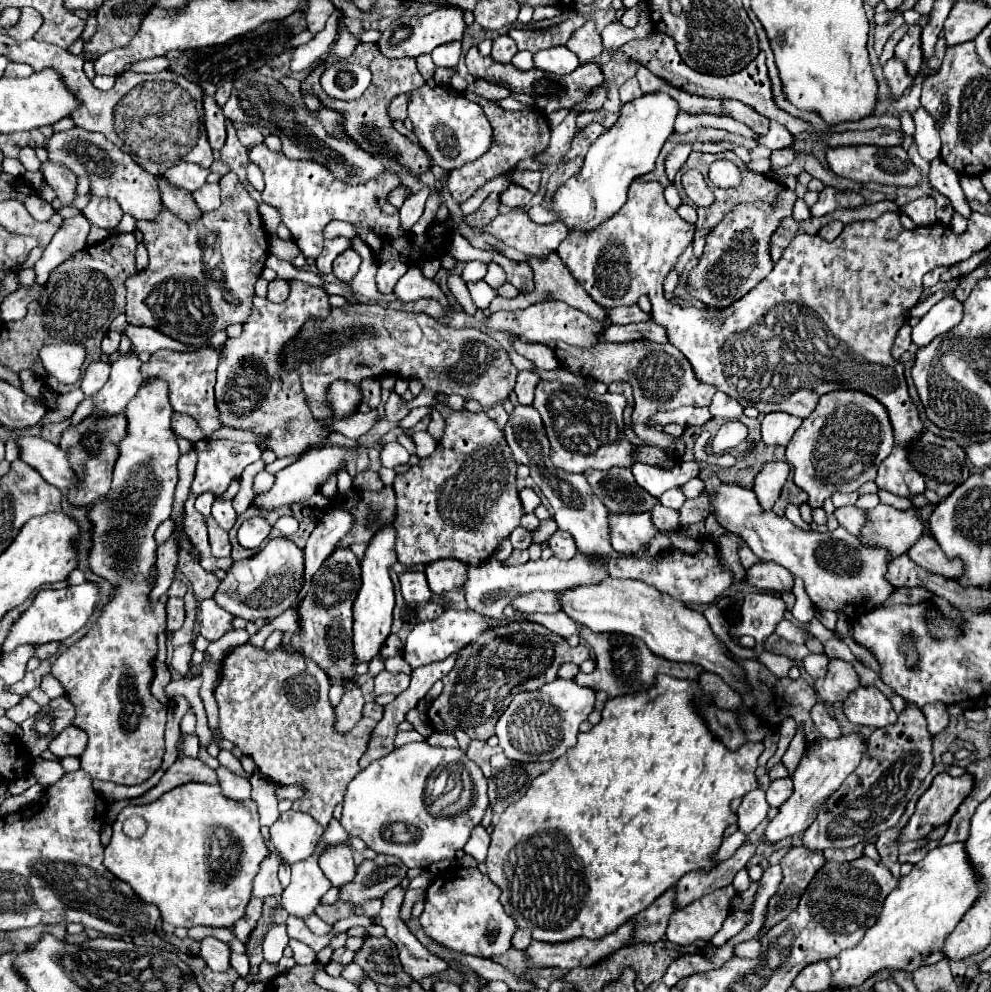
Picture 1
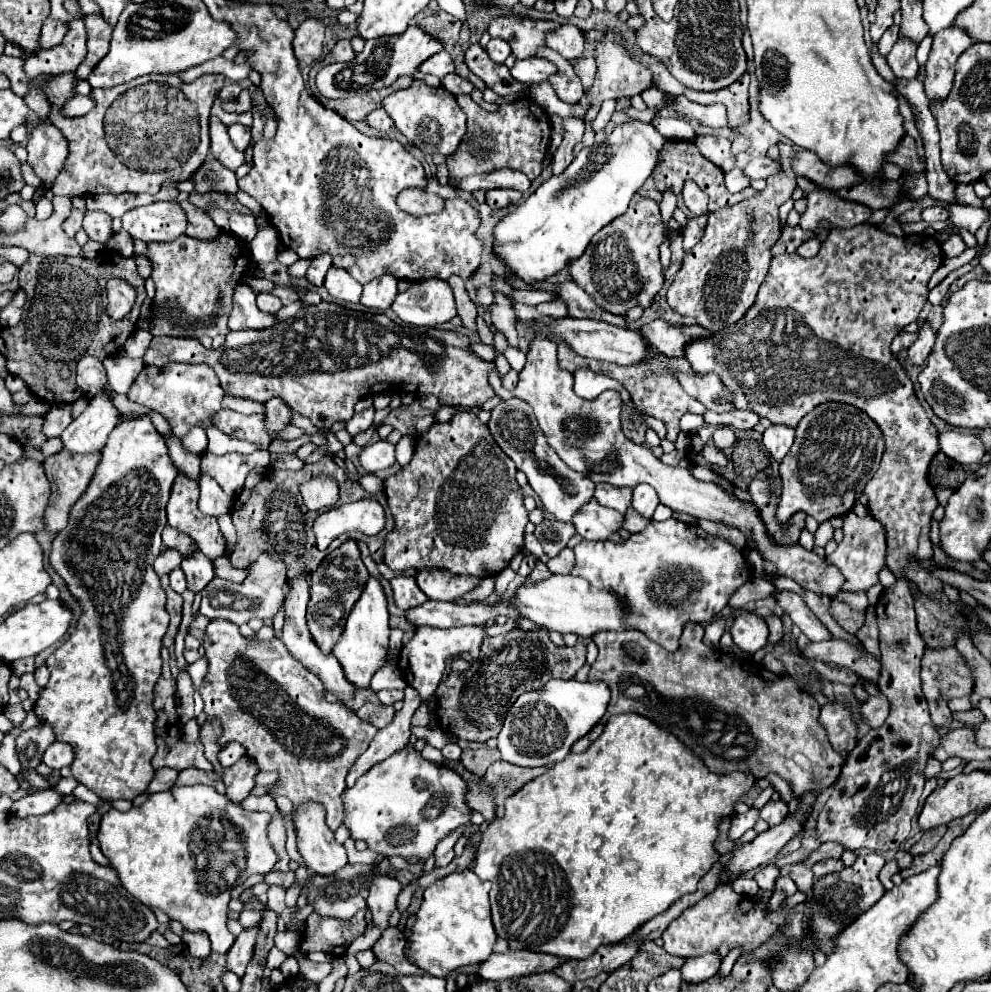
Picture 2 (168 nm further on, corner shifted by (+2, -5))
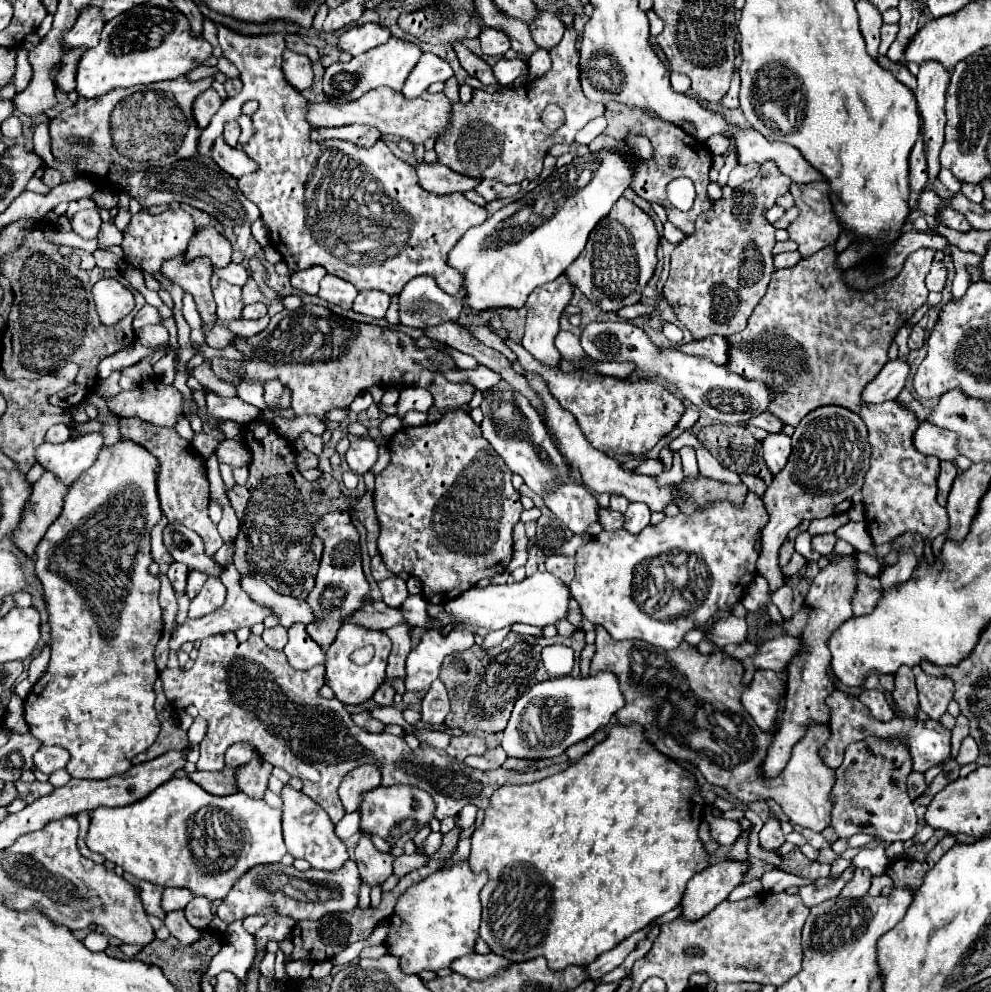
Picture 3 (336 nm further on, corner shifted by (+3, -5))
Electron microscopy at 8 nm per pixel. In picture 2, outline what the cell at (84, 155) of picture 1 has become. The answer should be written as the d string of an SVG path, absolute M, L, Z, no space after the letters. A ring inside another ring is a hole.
M153 201L151 205L135 207L135 209L127 211L123 217L123 229L129 231L135 239L141 239L145 243L173 241L185 233L185 227L187 227L187 219L185 219L185 213L181 211L177 201Z

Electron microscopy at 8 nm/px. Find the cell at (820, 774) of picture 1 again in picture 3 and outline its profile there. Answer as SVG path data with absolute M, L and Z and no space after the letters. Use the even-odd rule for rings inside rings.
M720 861L704 871L696 873L680 901L680 917L686 921L696 921L708 915L716 905L728 899L730 891L742 883L748 867L740 867L740 863Z

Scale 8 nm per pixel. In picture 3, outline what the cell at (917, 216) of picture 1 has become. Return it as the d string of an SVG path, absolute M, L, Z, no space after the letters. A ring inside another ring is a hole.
M948 207L948 209L944 209L944 211L940 213L938 221L946 223L950 229L956 229L956 231L962 231L962 233L966 233L966 231L970 231L970 229L972 229L972 225L968 223L968 219L966 219L962 213L958 213L958 211L950 209L950 207Z

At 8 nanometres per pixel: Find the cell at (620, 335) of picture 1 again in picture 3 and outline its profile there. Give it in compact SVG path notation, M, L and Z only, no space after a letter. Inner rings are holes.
M712 335L708 339L702 341L692 341L688 345L680 347L684 353L688 355L698 355L698 357L708 357L710 361L714 361L716 365L726 365L730 359L730 343L728 339L720 337L720 335Z

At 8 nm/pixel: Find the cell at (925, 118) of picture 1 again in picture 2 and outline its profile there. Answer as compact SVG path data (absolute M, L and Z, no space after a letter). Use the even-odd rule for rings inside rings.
M899 39L891 53L887 55L887 63L893 69L897 79L915 79L917 77L917 59L915 59L915 47L909 43L909 39Z

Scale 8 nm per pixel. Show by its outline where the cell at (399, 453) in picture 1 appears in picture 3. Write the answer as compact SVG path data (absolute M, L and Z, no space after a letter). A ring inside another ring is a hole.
M372 439L352 441L346 451L346 463L356 475L364 475L378 459L378 447Z

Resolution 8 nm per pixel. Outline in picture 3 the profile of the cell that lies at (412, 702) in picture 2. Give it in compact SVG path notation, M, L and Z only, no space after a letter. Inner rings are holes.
M364 765L364 767L358 767L356 771L350 771L338 787L338 795L344 811L346 813L358 811L360 807L358 797L370 789L376 789L378 785L380 785L380 771L376 767Z

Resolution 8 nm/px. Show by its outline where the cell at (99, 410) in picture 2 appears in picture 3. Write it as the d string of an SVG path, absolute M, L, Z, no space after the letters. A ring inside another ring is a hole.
M88 433L62 445L42 443L36 447L36 463L54 473L60 483L72 485L88 467L92 467L102 449L102 441L100 433Z

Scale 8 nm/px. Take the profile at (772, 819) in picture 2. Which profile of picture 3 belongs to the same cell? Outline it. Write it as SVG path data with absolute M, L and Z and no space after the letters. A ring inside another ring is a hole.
M770 819L768 823L764 823L758 837L760 837L760 847L766 849L766 851L778 851L786 841L778 819Z

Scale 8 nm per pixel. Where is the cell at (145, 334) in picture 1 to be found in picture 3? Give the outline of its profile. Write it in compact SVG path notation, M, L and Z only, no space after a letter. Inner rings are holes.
M302 305L294 311L284 309L274 317L270 317L270 323L262 333L244 339L244 343L234 343L234 345L248 357L246 361L242 361L246 369L244 379L260 379L262 383L266 383L278 377L282 385L292 389L292 411L296 415L318 415L320 419L324 419L326 411L334 407L346 409L352 403L352 399L370 385L424 387L432 393L434 407L440 411L468 405L474 393L470 385L448 383L446 379L440 379L440 375L436 375L440 367L454 367L452 357L438 353L436 349L418 349L414 341L402 331L382 331L380 327L374 327L374 325L356 323L356 321L338 317L320 305Z

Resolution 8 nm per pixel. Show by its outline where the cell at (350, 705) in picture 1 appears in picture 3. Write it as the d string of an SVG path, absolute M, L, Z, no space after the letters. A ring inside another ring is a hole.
M300 623L292 629L288 629L288 645L284 647L284 653L294 669L308 669L314 665L324 665L324 651L312 639L308 639L306 627L300 627Z

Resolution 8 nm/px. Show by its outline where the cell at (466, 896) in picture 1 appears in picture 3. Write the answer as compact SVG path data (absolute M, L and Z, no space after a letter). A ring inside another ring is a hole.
M458 861L428 875L420 883L414 883L398 897L384 945L388 947L388 955L396 955L400 959L404 973L416 975L420 971L442 969L448 967L452 959L474 953L482 911L478 893L486 881L486 871L474 873L466 861Z

